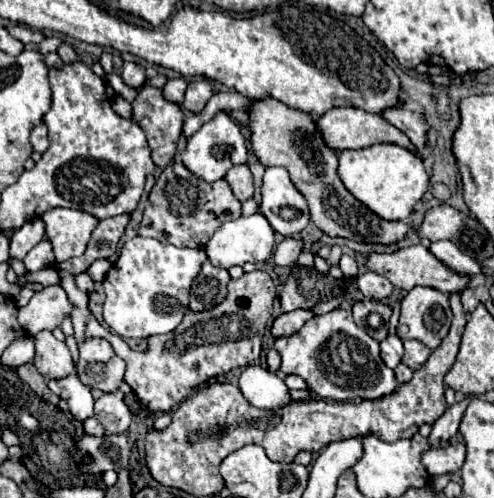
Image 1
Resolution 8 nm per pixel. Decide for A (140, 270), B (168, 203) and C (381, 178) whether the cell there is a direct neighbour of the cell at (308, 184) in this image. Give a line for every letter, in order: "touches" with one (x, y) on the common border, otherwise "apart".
A: apart
B: apart
C: touches (358, 199)

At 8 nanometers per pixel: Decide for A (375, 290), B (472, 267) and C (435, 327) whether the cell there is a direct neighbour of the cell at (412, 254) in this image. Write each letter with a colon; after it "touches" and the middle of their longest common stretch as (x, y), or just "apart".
A: touches (384, 277)
B: touches (446, 265)
C: touches (428, 287)

